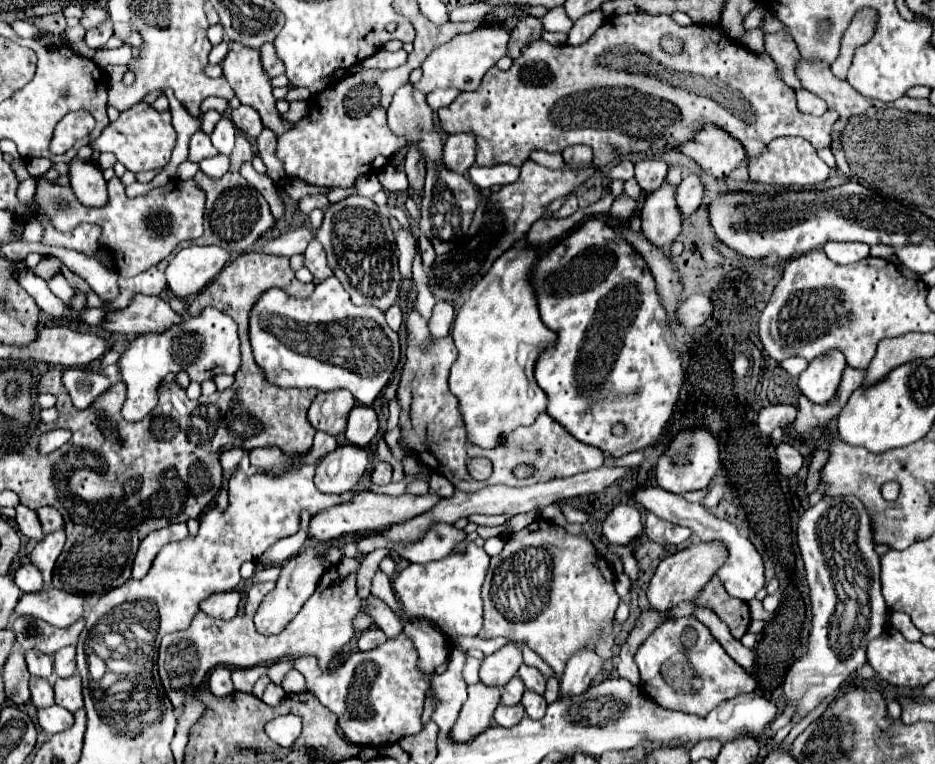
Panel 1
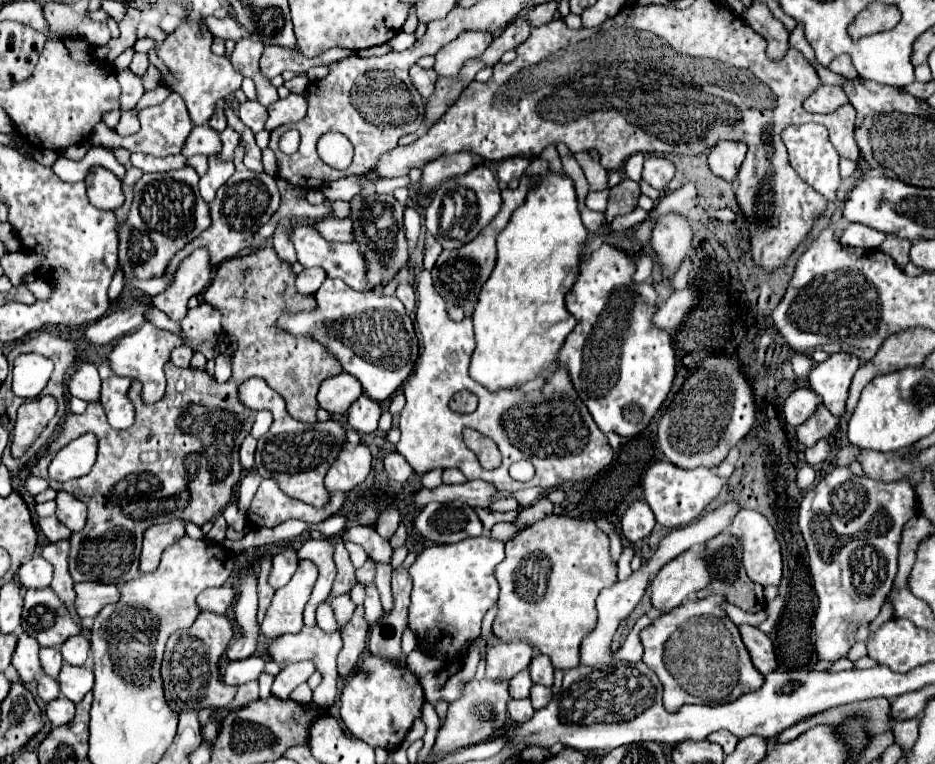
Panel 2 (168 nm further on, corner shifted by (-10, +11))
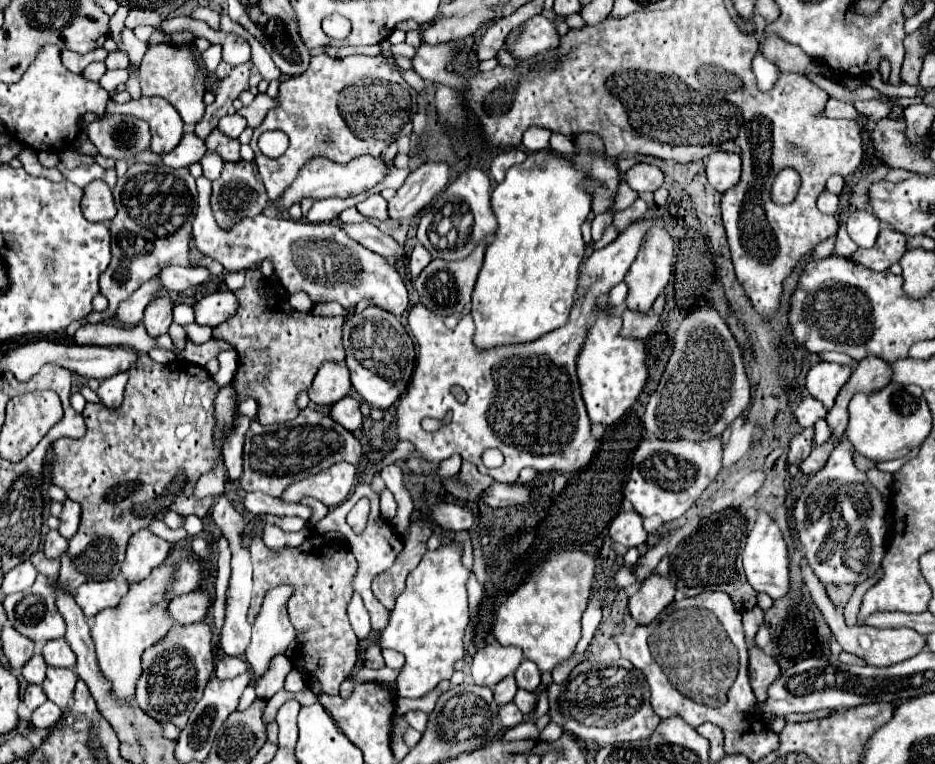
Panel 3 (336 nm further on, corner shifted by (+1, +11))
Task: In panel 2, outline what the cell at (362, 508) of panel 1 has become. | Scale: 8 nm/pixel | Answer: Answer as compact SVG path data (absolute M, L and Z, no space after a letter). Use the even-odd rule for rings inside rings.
M470 480L466 484L454 484L454 486L442 484L434 490L422 488L420 492L414 494L414 502L418 506L426 506L428 502L454 502L454 500L460 500L460 502L472 506L472 508L476 508L476 506L488 508L494 500L494 494L496 494L496 488L490 482Z

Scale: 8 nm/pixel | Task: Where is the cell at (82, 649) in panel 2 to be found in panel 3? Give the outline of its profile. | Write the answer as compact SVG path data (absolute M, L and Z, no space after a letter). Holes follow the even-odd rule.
M65 638L47 642L45 648L43 648L43 658L45 658L45 662L49 666L55 666L55 668L71 668L71 666L75 666L75 654L71 652L71 646L67 644Z

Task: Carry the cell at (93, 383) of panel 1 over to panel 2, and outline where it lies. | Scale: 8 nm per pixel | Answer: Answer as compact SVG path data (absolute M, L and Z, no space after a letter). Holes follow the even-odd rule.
M110 376L102 382L102 406L112 428L130 428L134 424L134 404L128 398L130 378Z

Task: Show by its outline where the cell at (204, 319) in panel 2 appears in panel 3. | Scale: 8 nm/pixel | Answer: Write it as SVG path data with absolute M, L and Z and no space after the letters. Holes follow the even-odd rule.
M215 292L205 298L201 298L195 306L195 324L199 326L209 326L215 328L227 318L231 318L237 310L237 298L231 292Z

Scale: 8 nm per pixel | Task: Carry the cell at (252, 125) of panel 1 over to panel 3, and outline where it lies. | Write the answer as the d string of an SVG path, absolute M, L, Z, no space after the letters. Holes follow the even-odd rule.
M227 114L219 120L219 130L231 138L239 138L239 134L247 128L247 120L243 116L235 114Z

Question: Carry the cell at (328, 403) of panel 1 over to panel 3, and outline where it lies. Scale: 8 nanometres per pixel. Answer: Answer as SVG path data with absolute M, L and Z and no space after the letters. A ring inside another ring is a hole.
M325 362L309 388L309 400L317 406L331 406L349 396L349 390L351 380L345 362Z

